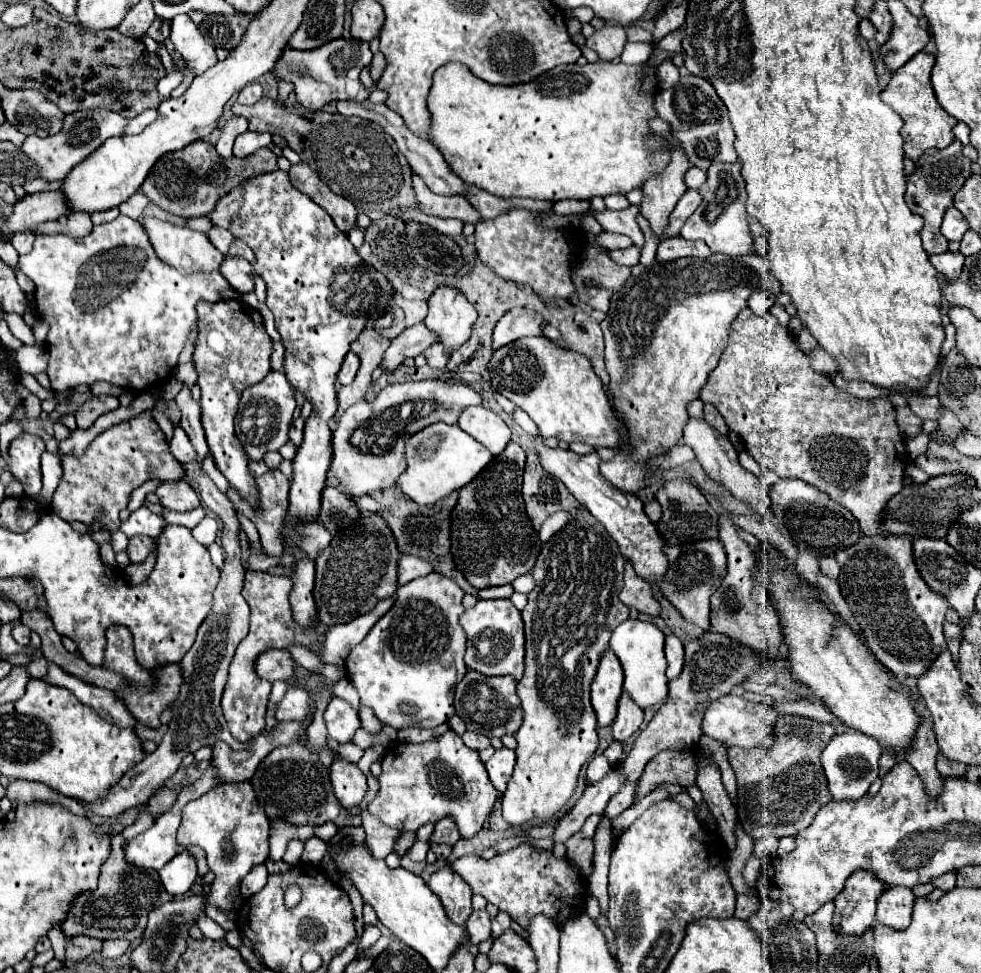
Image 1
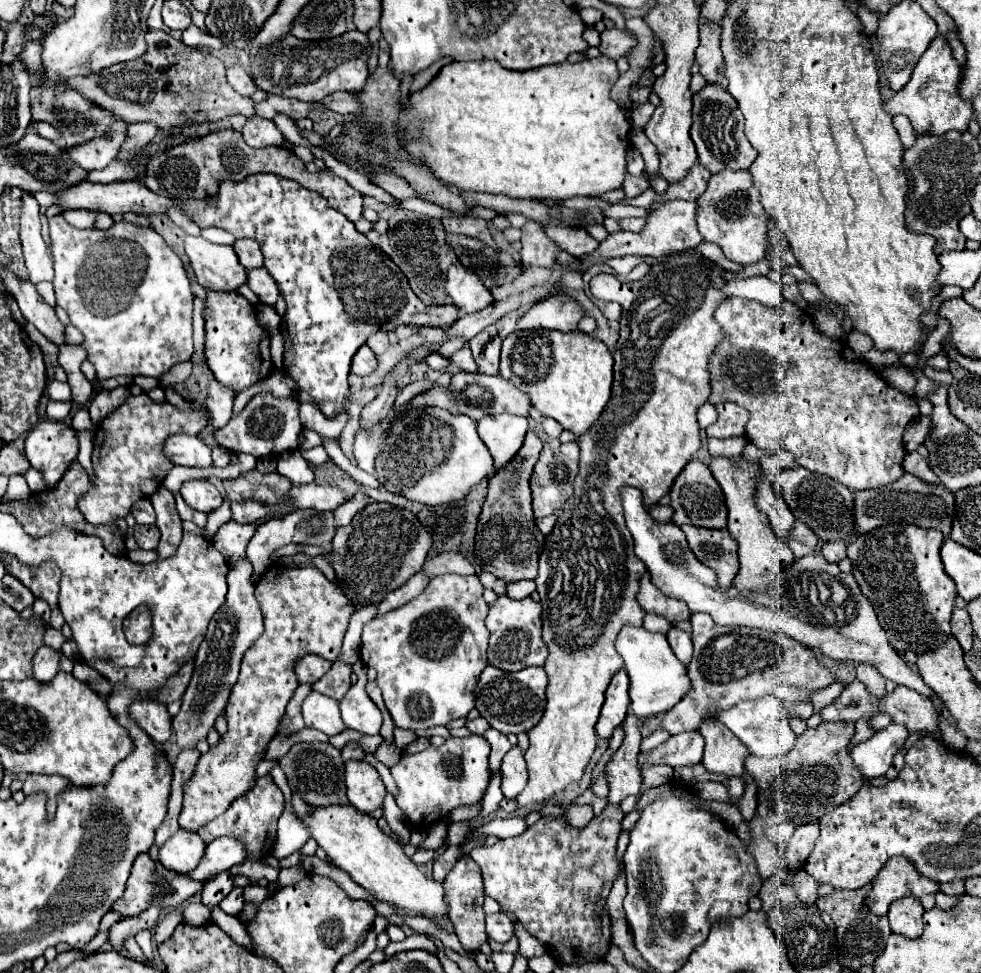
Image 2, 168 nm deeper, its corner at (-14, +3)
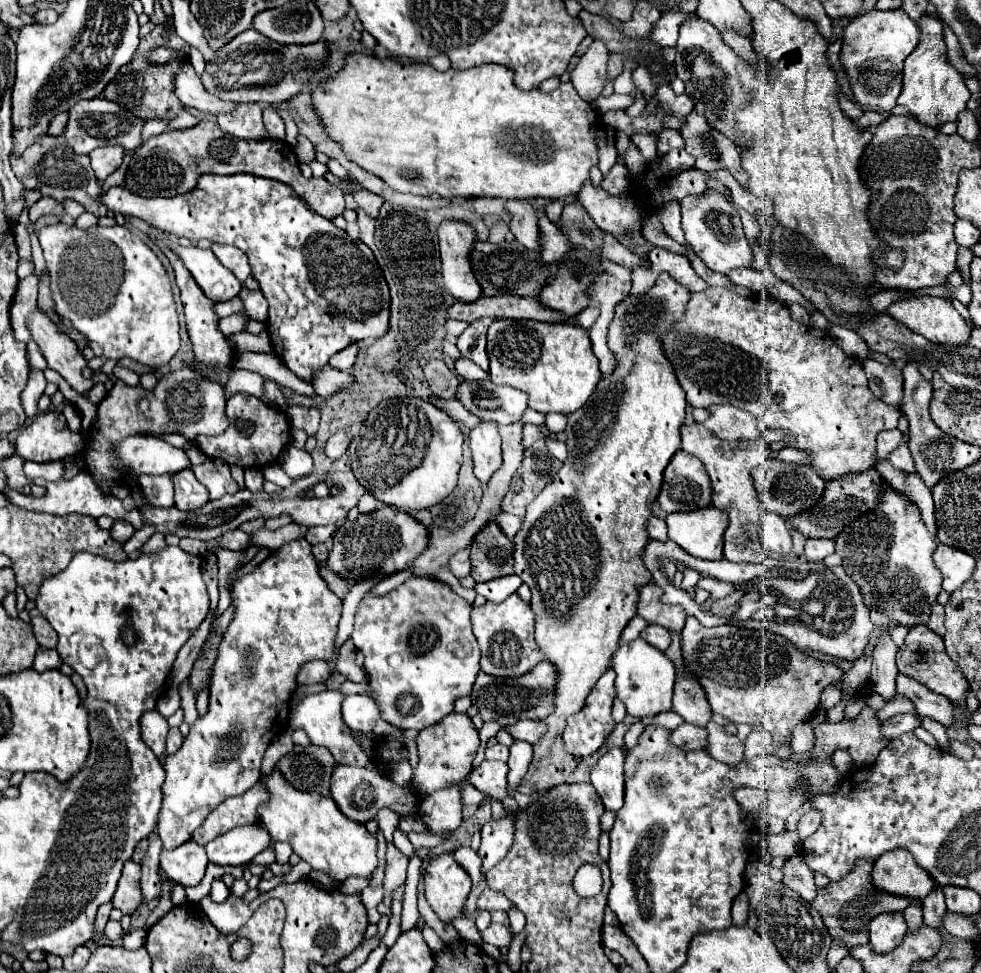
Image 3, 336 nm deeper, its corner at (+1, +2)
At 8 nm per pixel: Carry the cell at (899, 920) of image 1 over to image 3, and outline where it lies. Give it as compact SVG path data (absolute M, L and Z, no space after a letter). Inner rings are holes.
M881 913L871 921L869 943L877 953L887 953L901 945L907 933L907 923L901 913Z

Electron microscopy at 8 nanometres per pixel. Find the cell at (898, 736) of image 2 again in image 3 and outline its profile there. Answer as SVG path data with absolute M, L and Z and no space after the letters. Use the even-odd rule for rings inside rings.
M895 715L895 717L881 723L881 735L883 735L883 739L893 741L903 733L913 731L915 727L919 727L917 715Z

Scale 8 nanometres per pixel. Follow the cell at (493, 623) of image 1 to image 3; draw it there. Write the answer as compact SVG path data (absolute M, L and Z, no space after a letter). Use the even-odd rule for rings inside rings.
M517 593L509 595L503 603L497 605L487 601L481 607L473 607L471 623L477 643L481 647L481 671L485 671L487 675L519 677L533 669L539 661L543 661L533 639L535 615L531 607L519 599Z

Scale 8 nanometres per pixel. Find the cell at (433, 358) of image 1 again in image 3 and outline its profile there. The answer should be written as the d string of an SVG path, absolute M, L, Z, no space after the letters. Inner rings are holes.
M457 359L455 361L455 373L461 375L465 381L481 381L481 379L487 379L487 373L481 371L477 365L473 365L473 361L469 359Z

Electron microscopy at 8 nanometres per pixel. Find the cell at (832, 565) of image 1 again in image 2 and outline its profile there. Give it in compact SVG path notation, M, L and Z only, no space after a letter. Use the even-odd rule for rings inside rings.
M842 540L838 542L828 542L822 546L822 556L828 562L840 562L842 558L846 558L846 544Z

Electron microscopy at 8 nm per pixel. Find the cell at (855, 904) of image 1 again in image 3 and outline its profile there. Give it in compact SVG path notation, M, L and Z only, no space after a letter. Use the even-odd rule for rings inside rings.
M905 849L883 853L873 863L873 885L889 895L923 899L935 885L929 873L925 873Z

